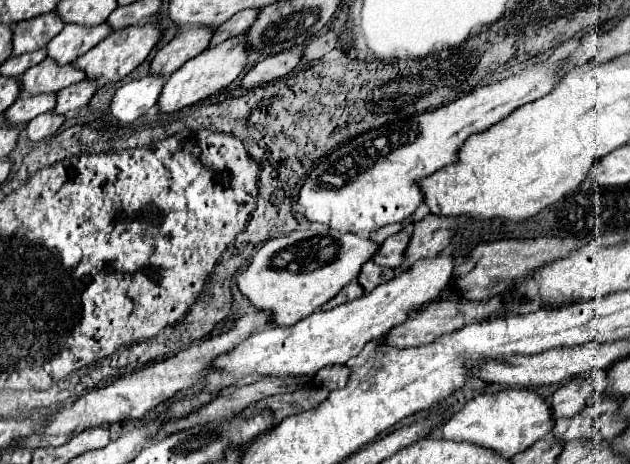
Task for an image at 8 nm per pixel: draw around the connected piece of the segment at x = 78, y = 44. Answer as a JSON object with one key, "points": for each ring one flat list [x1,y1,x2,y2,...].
{"points":[[106,23,96,25,96,27,64,25,64,29,48,43,46,57,54,59,58,65,68,65,76,57,84,55,88,49,98,45,108,35,110,35,110,27]]}

